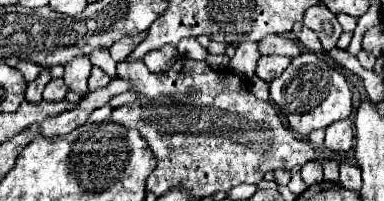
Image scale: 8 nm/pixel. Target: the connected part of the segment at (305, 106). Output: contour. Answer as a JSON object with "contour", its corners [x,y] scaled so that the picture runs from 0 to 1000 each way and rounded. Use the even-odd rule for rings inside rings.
{"contour":[[[792,259],[755,308],[755,328],[708,408],[703,488],[745,577],[760,647],[786,677],[823,637],[854,637],[865,607],[896,597],[917,567],[917,458],[901,388],[813,259]]]}

